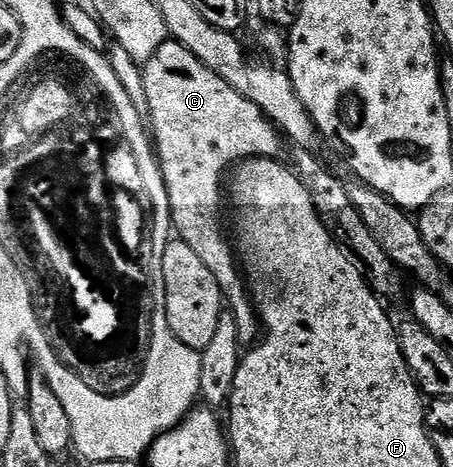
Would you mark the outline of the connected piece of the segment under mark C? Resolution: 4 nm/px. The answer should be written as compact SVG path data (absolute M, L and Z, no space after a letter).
M174 41L163 43L157 49L157 53L153 53L153 57L146 59L142 69L146 110L151 111L149 131L153 136L154 152L159 161L161 187L162 190L167 190L165 203L169 208L170 222L172 224L175 222L175 227L179 230L178 238L187 243L189 249L193 249L193 253L201 257L201 261L205 261L205 269L209 269L209 273L213 273L213 277L224 292L229 293L230 302L231 299L235 302L233 310L238 319L240 332L244 336L251 335L255 330L257 332L260 330L261 323L253 310L252 300L243 299L243 291L239 288L241 275L237 270L237 255L228 236L227 239L223 236L223 223L219 220L219 198L222 195L224 198L225 176L232 165L245 159L275 157L280 154L278 151L281 132L261 109L257 109L257 105L253 105L253 101L241 97L241 93L237 93L237 89L233 89L229 81L213 73L213 69L209 69L201 61L197 61L197 57L193 57L193 53L185 49L185 45Z

